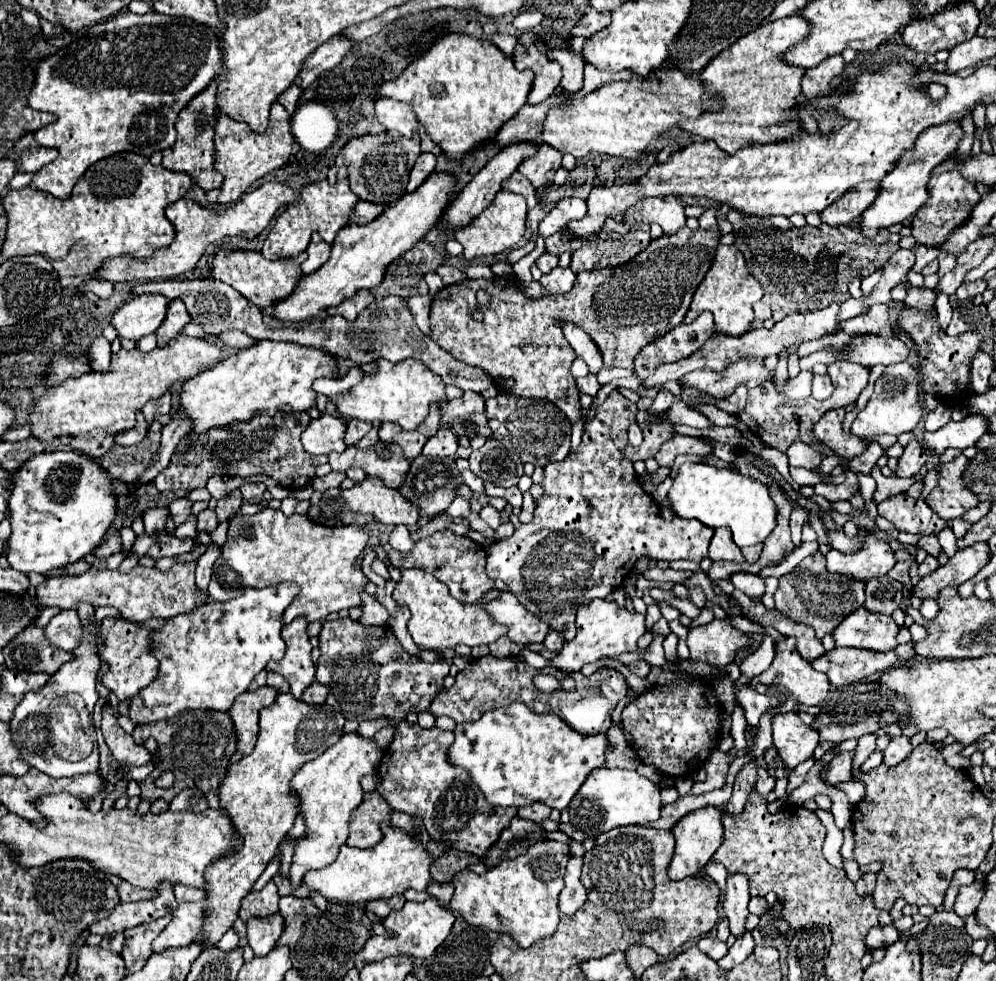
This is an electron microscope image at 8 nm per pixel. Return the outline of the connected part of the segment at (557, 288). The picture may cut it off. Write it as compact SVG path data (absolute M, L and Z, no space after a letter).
M556 267L552 269L552 273L548 275L542 275L540 283L542 287L550 293L550 295L560 295L560 293L568 293L572 289L576 281L576 275L572 269L562 269L562 267Z

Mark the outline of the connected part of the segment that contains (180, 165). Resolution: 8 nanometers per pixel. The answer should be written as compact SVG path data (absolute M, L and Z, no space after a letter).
M212 81L202 93L198 93L188 107L180 113L180 119L176 121L176 131L178 131L178 139L174 143L174 147L168 147L166 151L162 151L164 159L162 165L166 169L172 171L184 171L188 173L202 189L210 191L222 185L222 177L220 173L216 173L216 169L212 169L212 161L216 159L216 147L214 147L214 127L216 127L216 93L218 93L218 85L216 81Z

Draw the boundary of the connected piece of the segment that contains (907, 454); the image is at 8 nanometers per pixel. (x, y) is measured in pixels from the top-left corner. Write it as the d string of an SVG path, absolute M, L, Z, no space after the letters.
M910 441L906 445L906 449L904 449L904 455L898 459L896 475L898 477L912 477L912 475L916 475L922 469L922 465L926 463L926 459L928 457L926 457L922 445L918 441Z

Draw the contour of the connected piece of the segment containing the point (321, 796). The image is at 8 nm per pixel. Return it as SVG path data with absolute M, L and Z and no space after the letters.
M356 731L344 733L338 739L338 743L328 747L326 753L322 753L320 757L308 761L292 779L292 789L300 797L300 813L304 815L308 825L304 839L300 839L296 845L296 853L290 869L290 881L294 887L300 885L306 871L322 869L336 859L340 845L344 845L348 837L350 813L364 799L360 781L366 775L374 775L380 757L382 757L382 749L374 739L366 739Z

